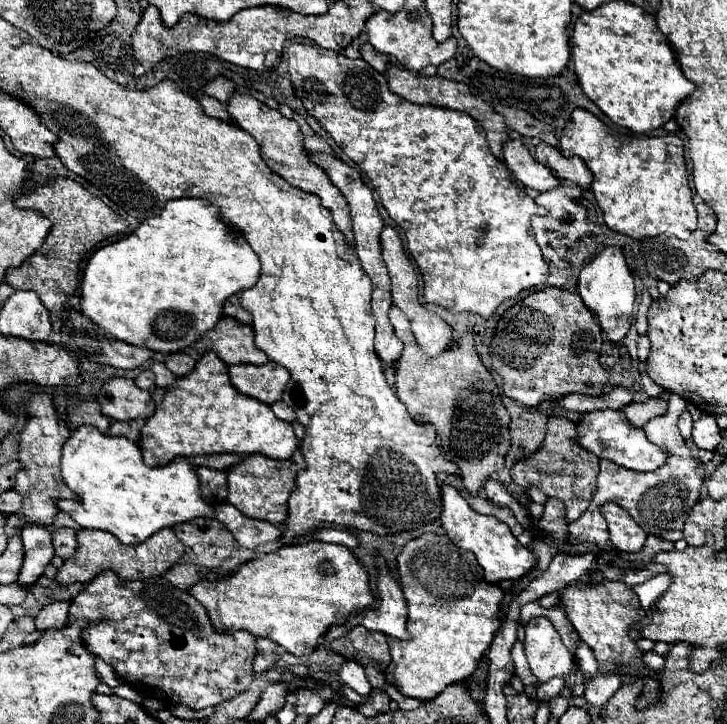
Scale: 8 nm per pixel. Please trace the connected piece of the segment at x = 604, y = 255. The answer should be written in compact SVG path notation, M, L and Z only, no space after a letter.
M608 246L590 264L586 264L578 276L578 292L584 304L588 306L588 310L598 318L608 340L620 342L632 324L632 308L634 308L634 298L636 298L634 278L626 266L622 248Z

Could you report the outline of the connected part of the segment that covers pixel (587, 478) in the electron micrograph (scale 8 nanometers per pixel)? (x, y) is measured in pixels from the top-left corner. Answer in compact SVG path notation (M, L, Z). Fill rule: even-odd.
M550 418L548 434L546 434L542 448L534 456L520 460L510 470L510 474L512 474L512 480L524 488L538 486L546 496L560 498L566 504L568 522L574 522L586 512L586 508L590 504L590 496L594 494L594 488L596 488L598 462L600 462L598 456L594 456L592 452L578 446L574 422L570 422L566 418Z

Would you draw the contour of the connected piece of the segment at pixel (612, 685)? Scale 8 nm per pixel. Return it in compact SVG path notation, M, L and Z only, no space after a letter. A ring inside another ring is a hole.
M598 674L594 680L586 682L584 700L592 706L604 706L620 688L620 682L622 678L618 674Z

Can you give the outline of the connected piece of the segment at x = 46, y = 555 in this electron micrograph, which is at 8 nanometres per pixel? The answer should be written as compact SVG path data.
M28 524L22 530L22 542L24 542L26 556L18 576L18 584L24 584L24 588L30 588L44 574L44 568L54 558L54 548L52 548L50 532L34 524Z

